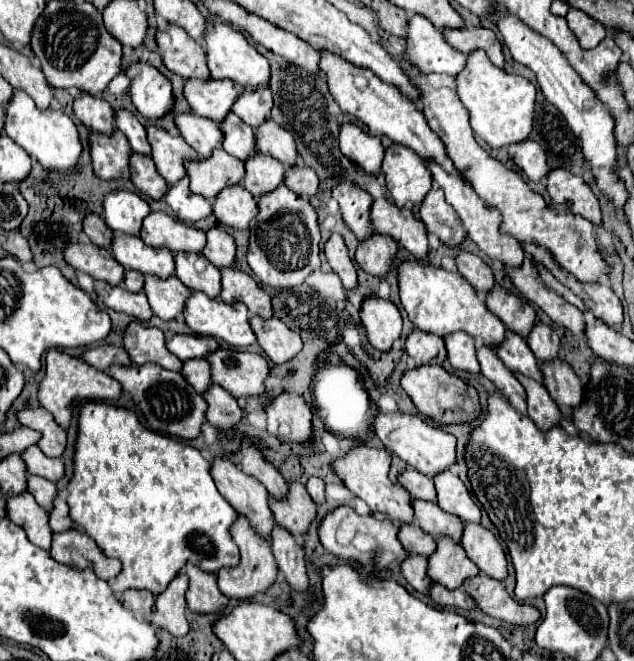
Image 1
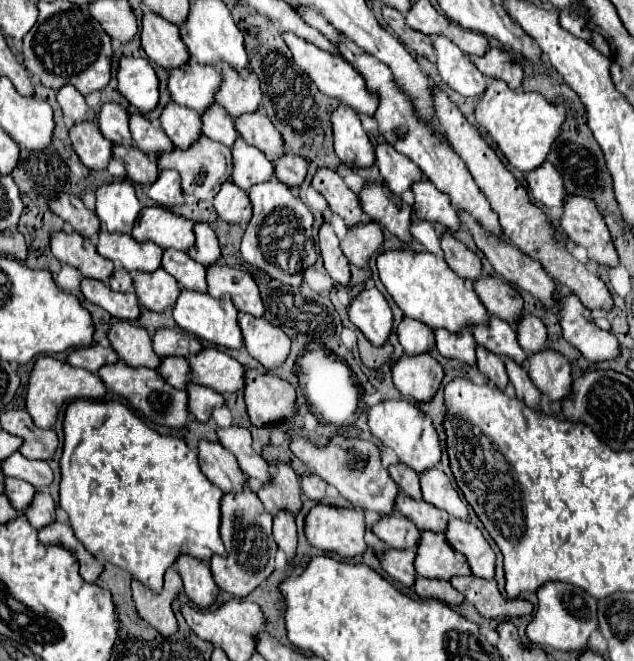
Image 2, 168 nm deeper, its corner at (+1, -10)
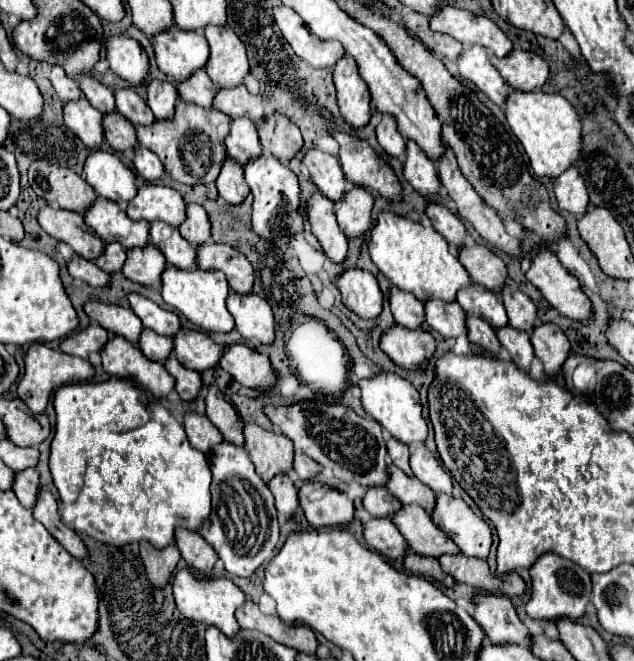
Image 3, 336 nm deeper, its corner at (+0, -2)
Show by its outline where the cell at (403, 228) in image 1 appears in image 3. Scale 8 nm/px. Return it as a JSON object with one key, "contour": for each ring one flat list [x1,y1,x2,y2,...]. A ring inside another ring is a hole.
{"contour":[[334,129,332,135,340,145,340,165,352,185,364,187,388,201,402,195,402,185,392,167,384,163,368,143,356,135,346,135,342,129]]}

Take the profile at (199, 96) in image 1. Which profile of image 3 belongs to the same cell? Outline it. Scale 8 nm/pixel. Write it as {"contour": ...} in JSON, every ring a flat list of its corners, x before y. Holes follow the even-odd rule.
{"contour":[[172,27,170,31,158,33,152,41,160,71,174,83,182,83,196,71,206,69,210,47,202,33,176,31,176,27]]}

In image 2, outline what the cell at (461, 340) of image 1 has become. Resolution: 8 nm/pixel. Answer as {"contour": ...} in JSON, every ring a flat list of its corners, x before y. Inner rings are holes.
{"contour":[[463,327,463,331,459,333,435,329,435,341,443,357,463,361,471,367,475,365,475,339,469,327]]}

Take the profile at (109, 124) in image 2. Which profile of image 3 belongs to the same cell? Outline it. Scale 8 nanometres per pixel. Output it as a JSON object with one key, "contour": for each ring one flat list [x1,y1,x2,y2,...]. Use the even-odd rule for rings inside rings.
{"contour":[[82,75,80,79,80,87,82,87,82,93,84,97,90,101,90,105,94,109,98,109,102,115,106,113,116,113,116,105,114,105,114,93,100,85,92,75]]}

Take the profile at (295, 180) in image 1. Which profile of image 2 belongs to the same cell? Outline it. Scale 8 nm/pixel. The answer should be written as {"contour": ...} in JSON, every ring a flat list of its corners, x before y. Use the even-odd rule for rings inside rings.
{"contour":[[281,155,275,159,275,177,289,185,291,189,297,189,307,175,307,161,299,155]]}

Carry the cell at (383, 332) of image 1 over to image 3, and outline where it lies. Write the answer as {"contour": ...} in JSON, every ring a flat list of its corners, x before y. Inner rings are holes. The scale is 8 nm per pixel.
{"contour":[[346,269,334,277,336,287,342,293,342,303,354,311,360,319,376,319,382,313,384,295,374,275,362,269]]}

